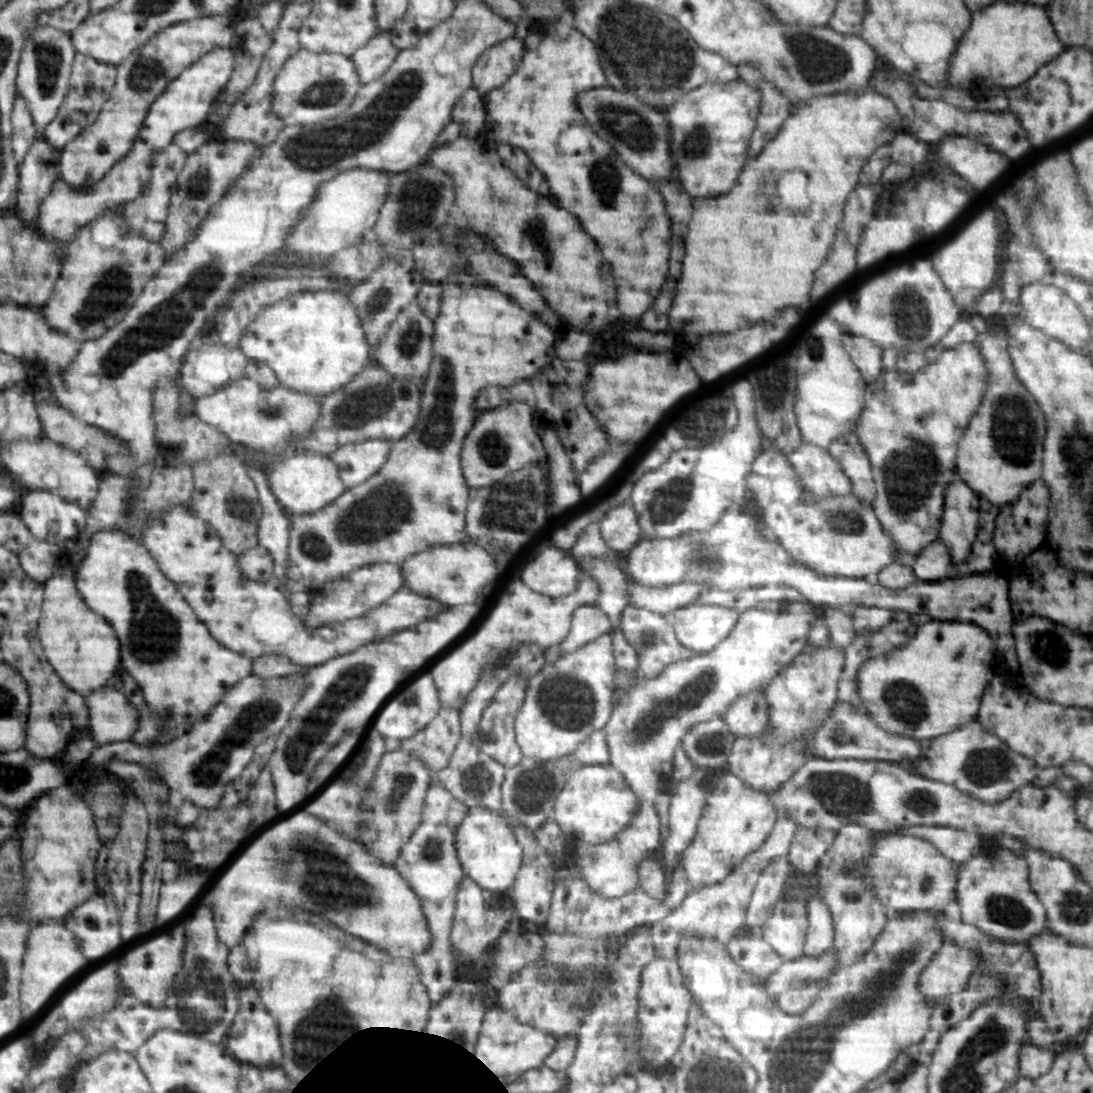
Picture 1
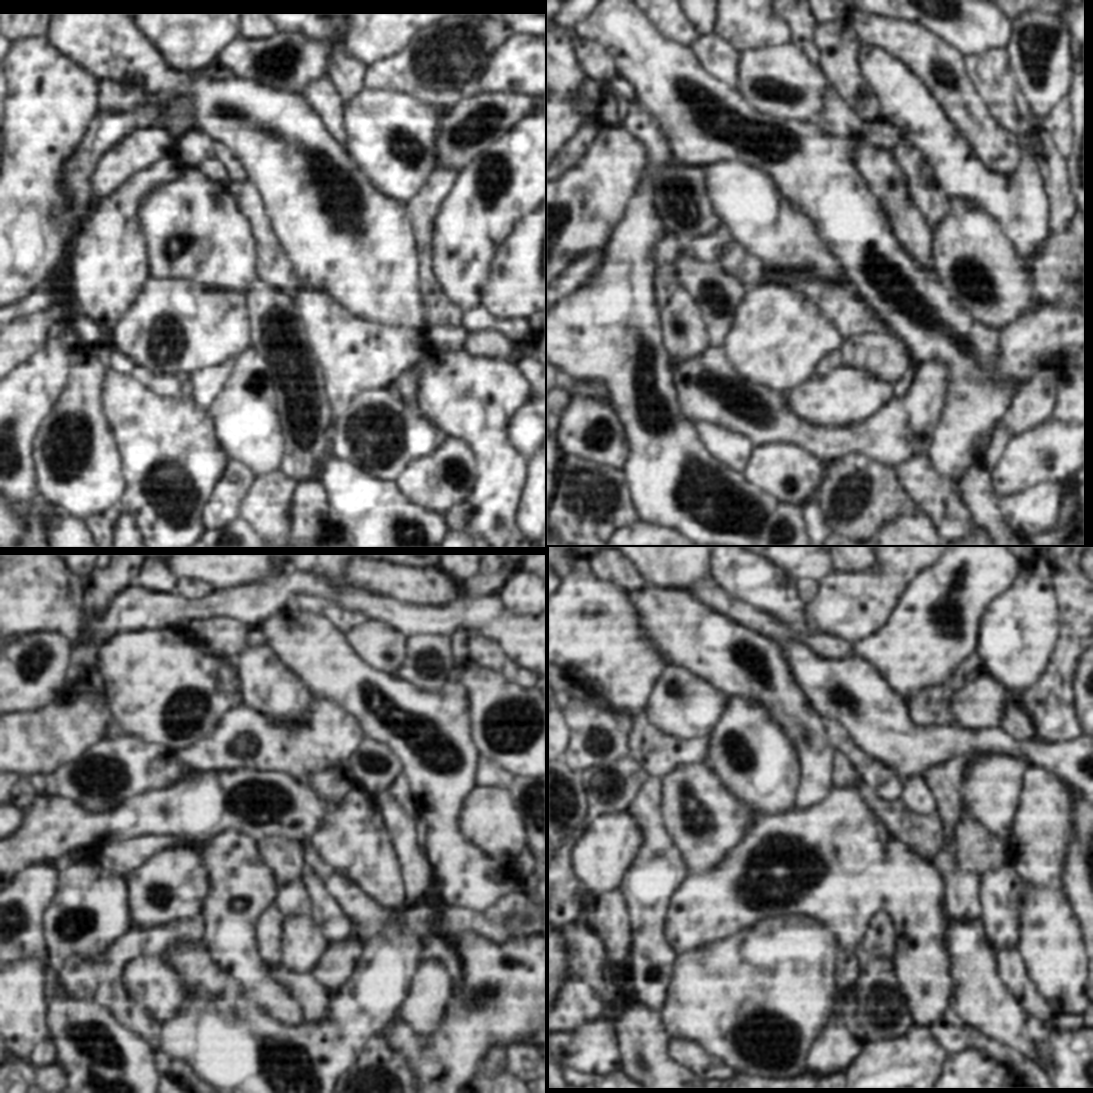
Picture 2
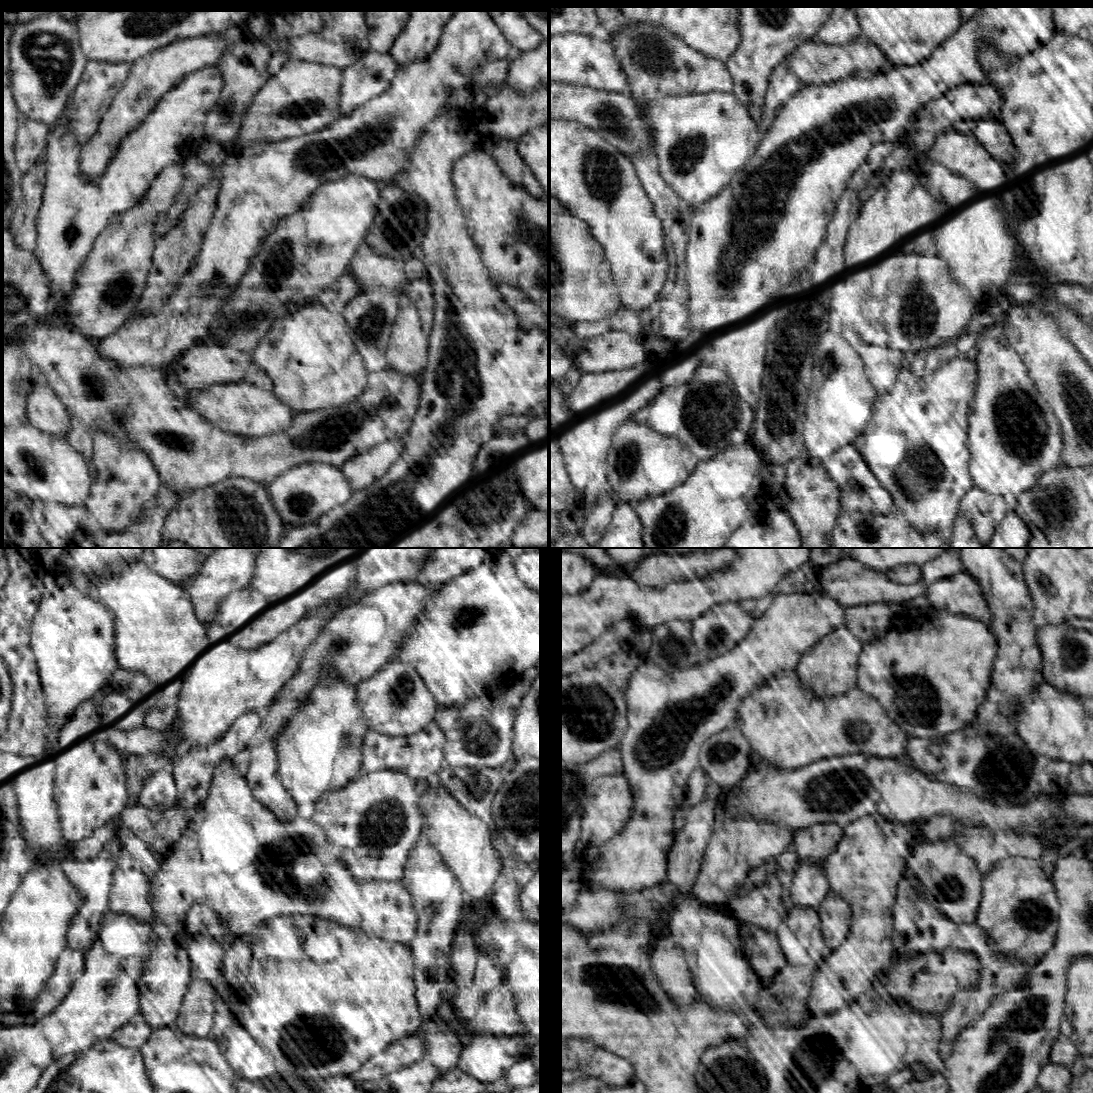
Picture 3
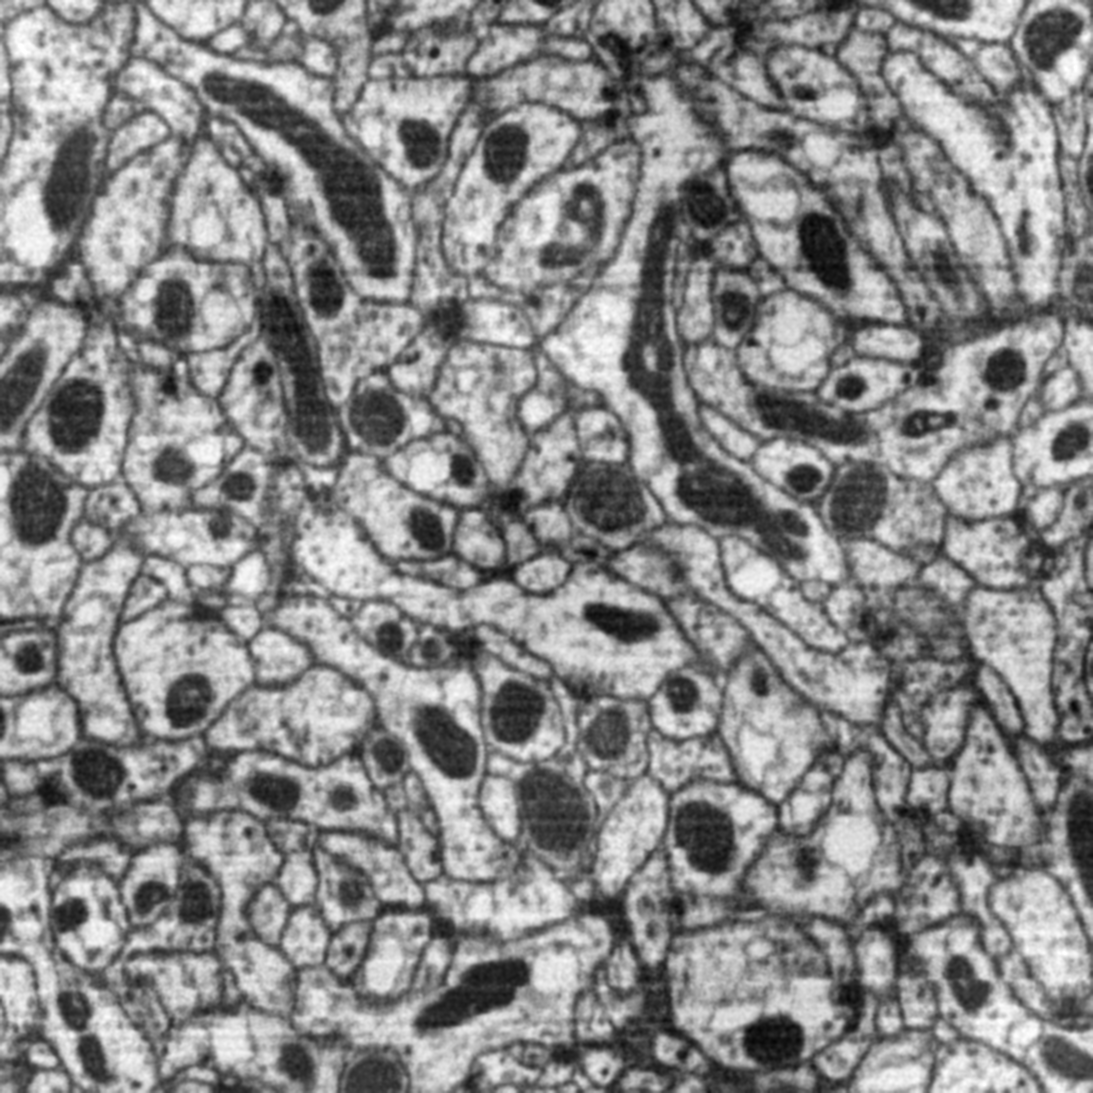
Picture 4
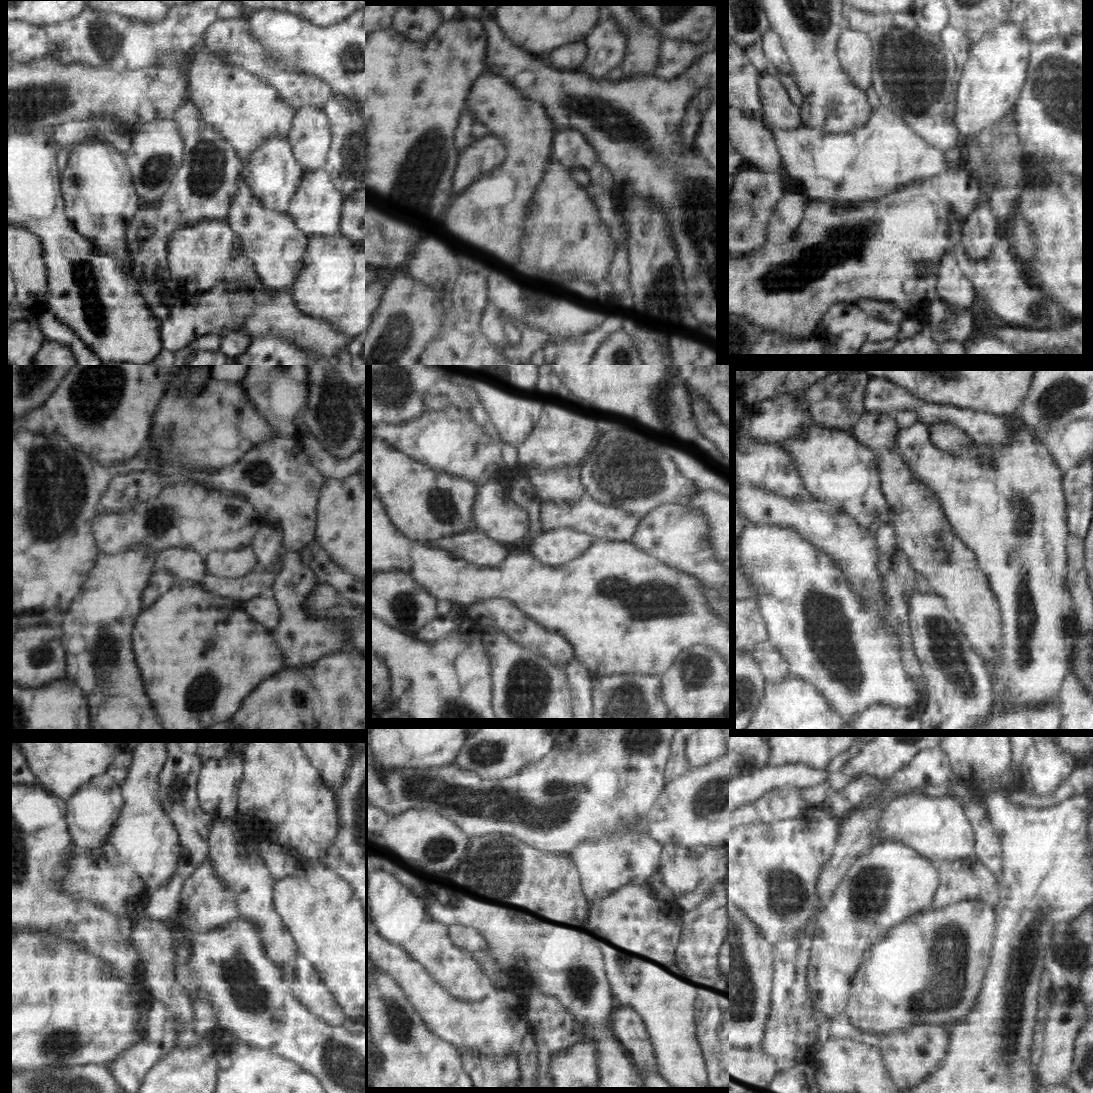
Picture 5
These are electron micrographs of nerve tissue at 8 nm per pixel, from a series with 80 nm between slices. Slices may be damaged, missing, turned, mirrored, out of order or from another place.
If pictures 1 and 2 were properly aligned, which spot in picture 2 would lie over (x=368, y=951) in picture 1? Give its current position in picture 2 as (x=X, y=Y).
(x=719, y=954)

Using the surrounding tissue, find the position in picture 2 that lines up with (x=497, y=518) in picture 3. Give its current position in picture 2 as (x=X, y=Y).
(x=581, y=518)

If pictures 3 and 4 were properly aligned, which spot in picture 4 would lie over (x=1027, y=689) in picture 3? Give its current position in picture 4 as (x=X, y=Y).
(x=77, y=691)

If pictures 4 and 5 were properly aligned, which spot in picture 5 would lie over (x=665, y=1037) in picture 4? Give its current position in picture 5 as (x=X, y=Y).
(x=1019, y=294)

